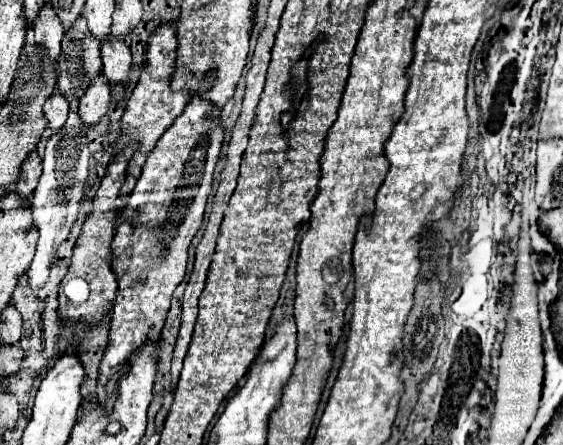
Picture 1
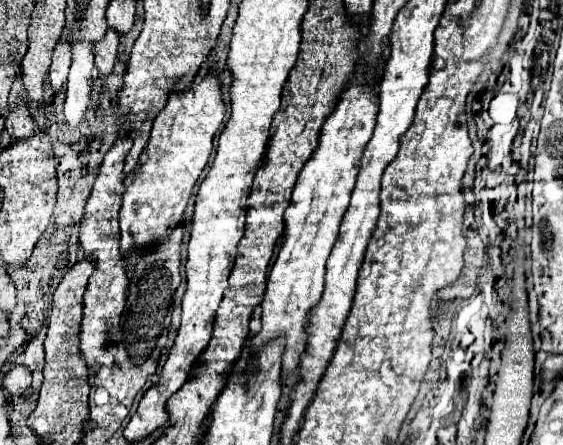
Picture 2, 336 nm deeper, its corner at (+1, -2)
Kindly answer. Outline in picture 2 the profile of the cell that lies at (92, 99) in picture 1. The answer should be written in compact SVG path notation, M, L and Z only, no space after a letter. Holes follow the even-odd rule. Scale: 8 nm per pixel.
M107 29L103 41L95 43L95 67L99 73L107 75L113 71L117 45L119 45L119 35L113 29Z

